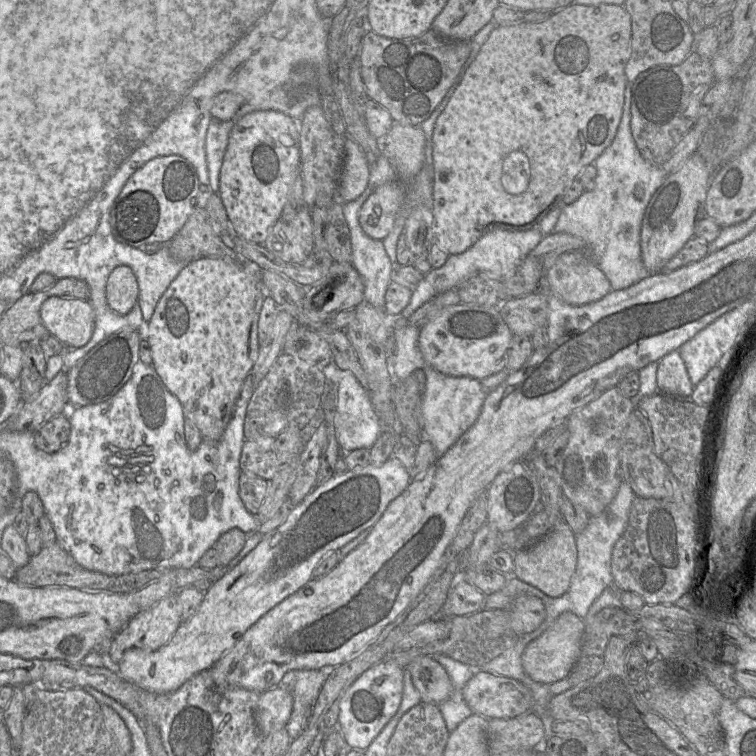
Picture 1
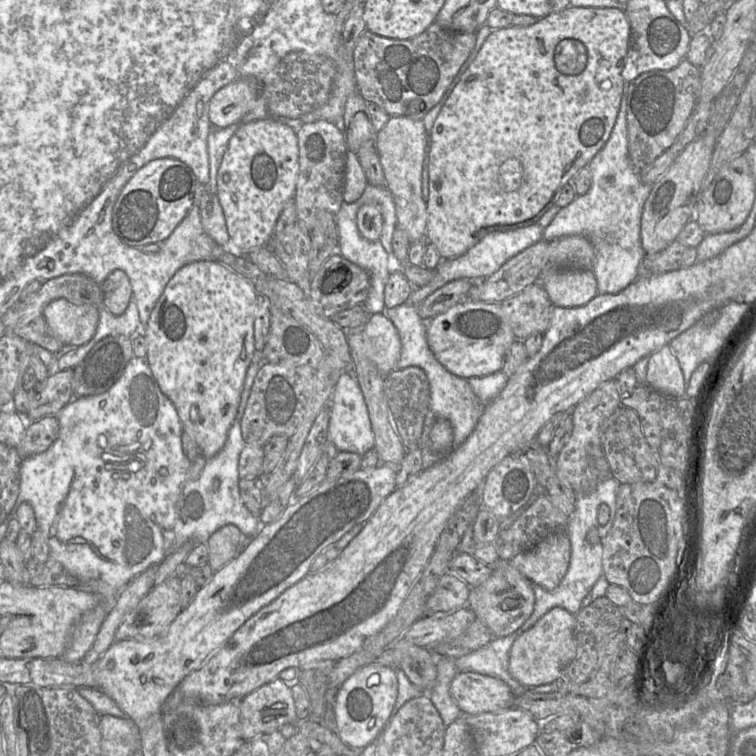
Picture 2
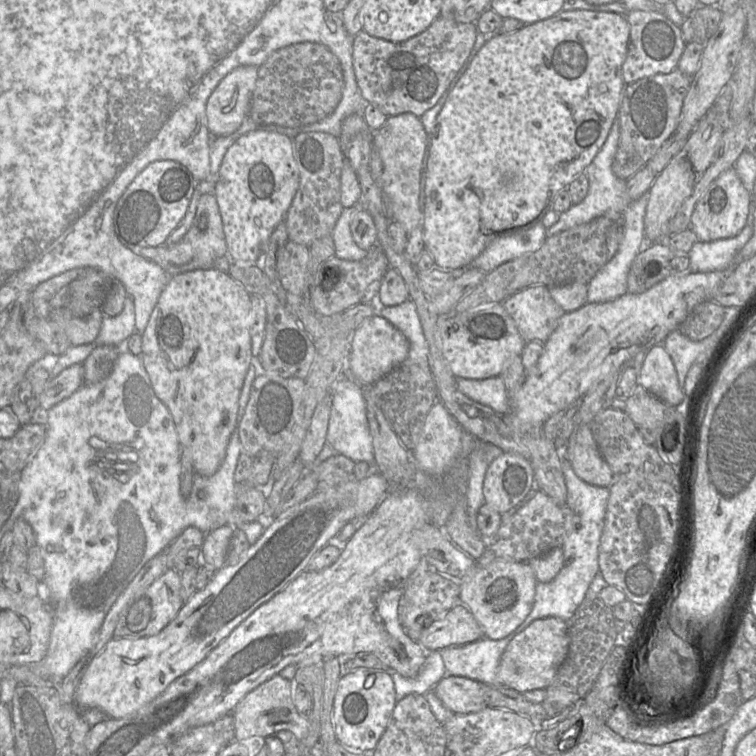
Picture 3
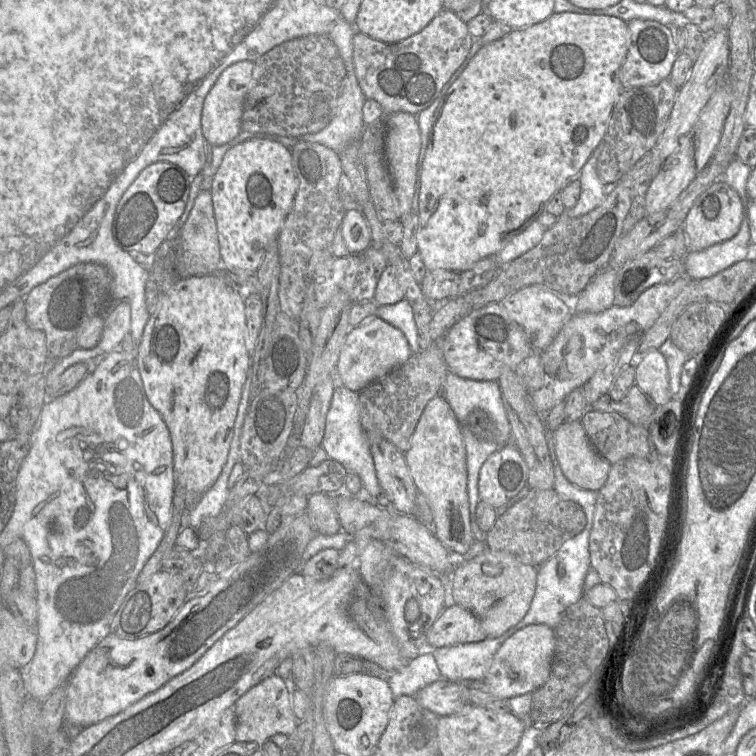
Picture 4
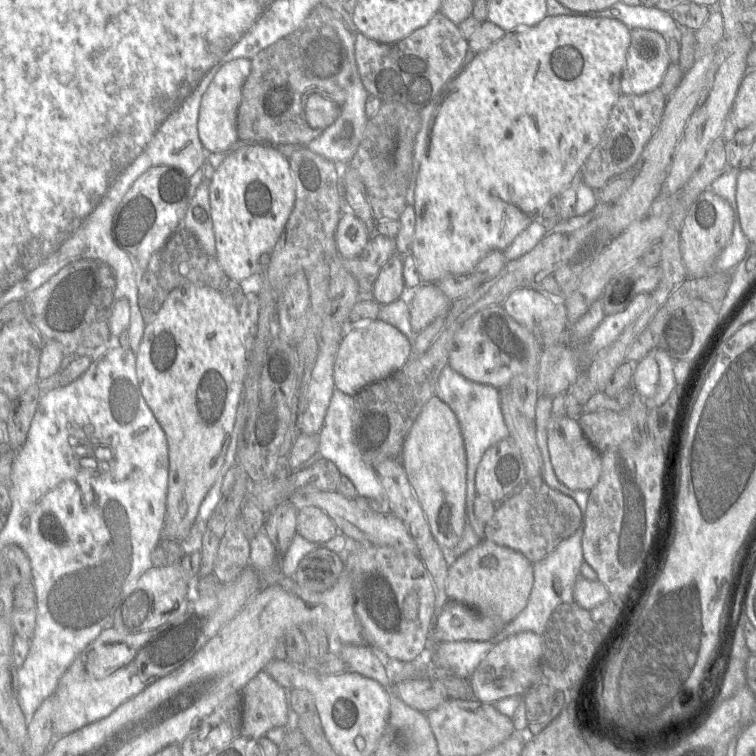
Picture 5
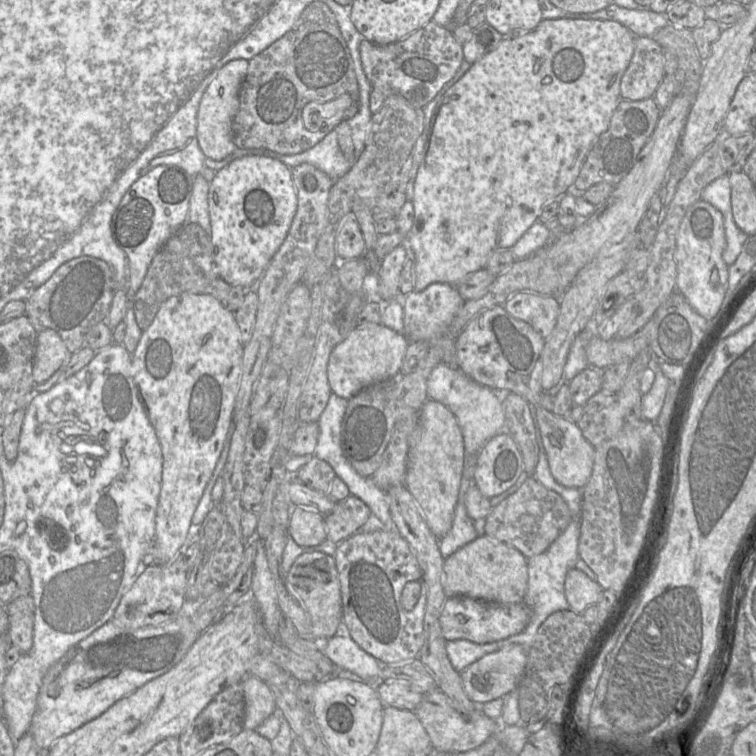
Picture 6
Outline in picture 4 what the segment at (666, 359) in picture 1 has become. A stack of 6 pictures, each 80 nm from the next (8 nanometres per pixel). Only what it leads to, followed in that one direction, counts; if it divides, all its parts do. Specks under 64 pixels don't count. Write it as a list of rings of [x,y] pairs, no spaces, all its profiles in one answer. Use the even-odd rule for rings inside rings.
[[[658,349],[642,354],[635,367],[635,384],[656,406],[667,404],[672,399],[667,363]]]

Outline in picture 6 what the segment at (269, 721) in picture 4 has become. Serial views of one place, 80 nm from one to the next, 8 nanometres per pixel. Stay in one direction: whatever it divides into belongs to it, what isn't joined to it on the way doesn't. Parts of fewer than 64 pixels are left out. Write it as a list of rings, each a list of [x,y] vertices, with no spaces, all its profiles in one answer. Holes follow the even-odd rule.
[[[257,676],[243,680],[245,692],[244,728],[256,730],[277,710],[275,697],[265,681]]]

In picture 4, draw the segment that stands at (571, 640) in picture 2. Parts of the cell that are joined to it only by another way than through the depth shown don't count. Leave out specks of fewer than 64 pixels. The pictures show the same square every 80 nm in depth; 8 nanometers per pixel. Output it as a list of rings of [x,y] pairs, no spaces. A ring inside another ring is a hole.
[[[532,624],[508,638],[495,653],[483,682],[500,700],[532,693],[546,683],[550,676],[555,648],[554,628]]]

